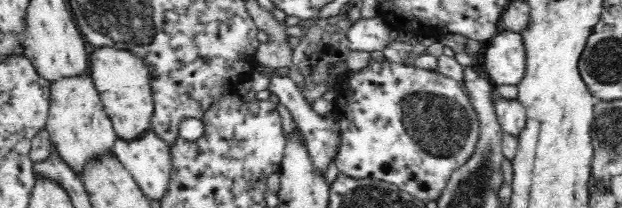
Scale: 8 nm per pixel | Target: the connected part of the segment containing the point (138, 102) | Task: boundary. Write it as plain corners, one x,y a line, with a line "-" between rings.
96,49
91,54
90,74
100,93
105,113
111,120
118,140
131,144
150,131
155,102
150,86
149,70
134,53
120,49

